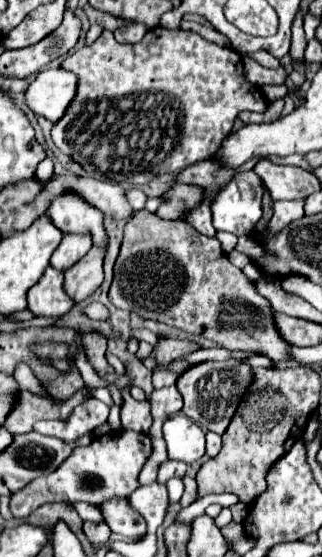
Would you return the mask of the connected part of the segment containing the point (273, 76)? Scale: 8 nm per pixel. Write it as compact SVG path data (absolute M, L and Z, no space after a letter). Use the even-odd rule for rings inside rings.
M245 58L243 66L245 66L245 76L249 78L249 82L253 82L259 88L267 86L267 84L283 84L285 78L287 78L287 72L283 68L269 70L269 68L263 68L261 64L257 64L251 58Z

